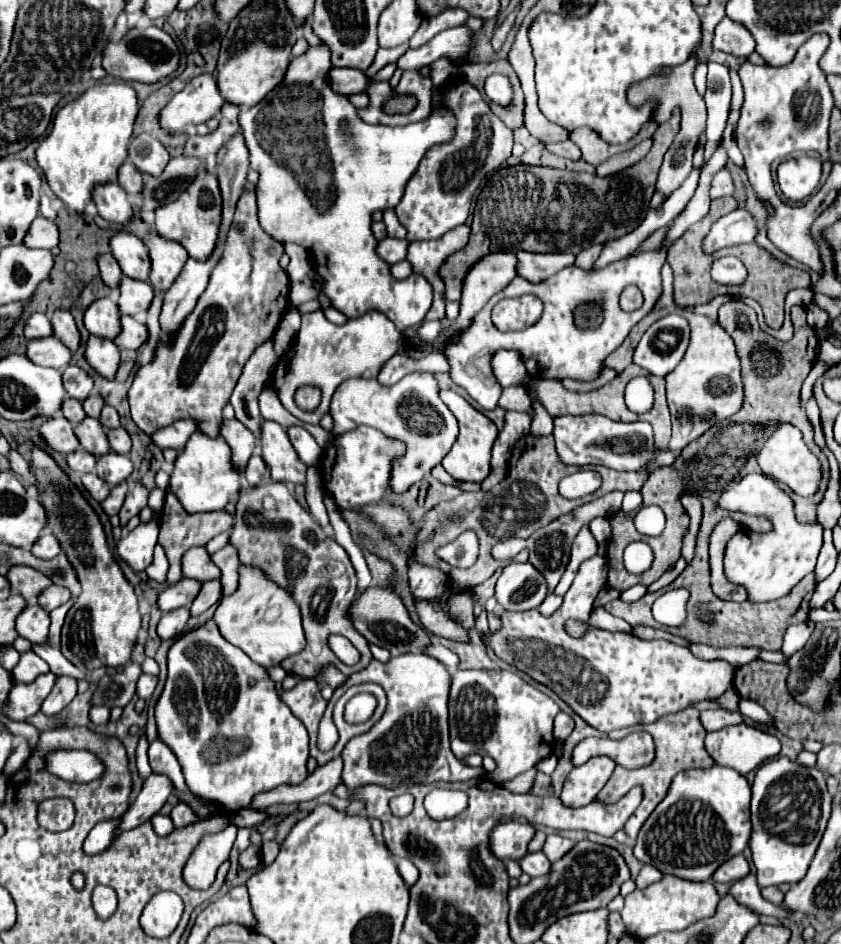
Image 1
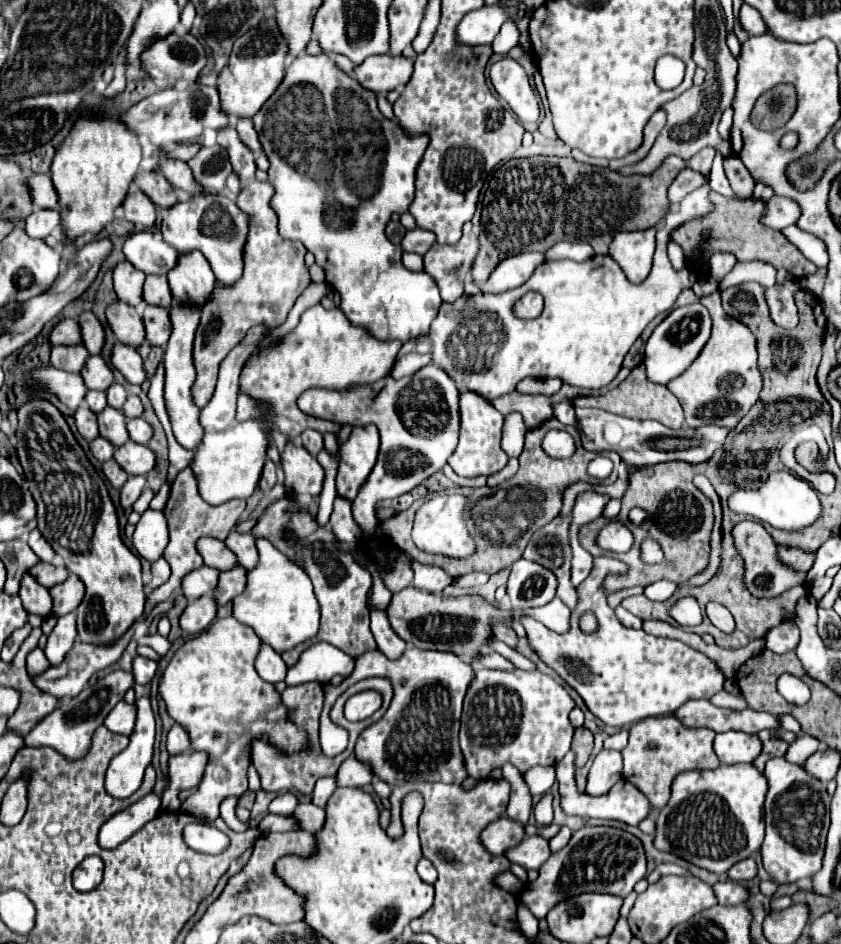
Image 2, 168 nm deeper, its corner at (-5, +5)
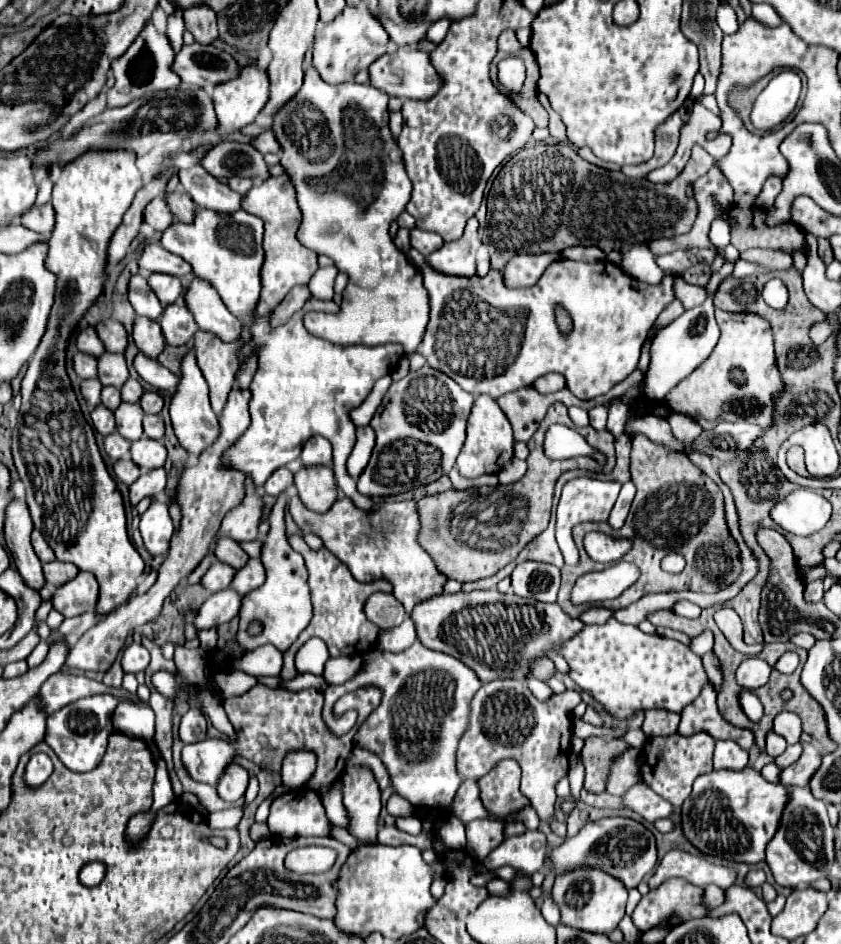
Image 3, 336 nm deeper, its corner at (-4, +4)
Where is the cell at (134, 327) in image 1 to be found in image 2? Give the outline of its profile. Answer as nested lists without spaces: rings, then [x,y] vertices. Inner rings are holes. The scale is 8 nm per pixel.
[[[145,306],[143,324],[145,324],[145,342],[147,344],[151,344],[151,346],[167,344],[169,334],[171,334],[171,322],[169,322],[167,308]]]

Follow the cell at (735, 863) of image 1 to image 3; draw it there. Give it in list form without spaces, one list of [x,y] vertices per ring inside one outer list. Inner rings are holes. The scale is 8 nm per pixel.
[[[752,869],[752,871],[746,875],[746,879],[744,879],[744,883],[746,883],[748,887],[760,887],[764,881],[766,881],[766,875],[764,875],[762,869]]]

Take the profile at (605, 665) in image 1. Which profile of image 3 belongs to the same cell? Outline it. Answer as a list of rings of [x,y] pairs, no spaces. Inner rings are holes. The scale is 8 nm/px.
[[[614,617],[606,625],[586,625],[560,651],[572,669],[570,677],[584,691],[590,691],[616,717],[628,717],[640,709],[642,711],[644,709],[668,709],[668,711],[680,713],[682,707],[690,705],[700,695],[700,691],[708,679],[702,659],[698,655],[694,655],[684,643],[666,639],[660,635],[646,635],[634,625],[618,623]]]

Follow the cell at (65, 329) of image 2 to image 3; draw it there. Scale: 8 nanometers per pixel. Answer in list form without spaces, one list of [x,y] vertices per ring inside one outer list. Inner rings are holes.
[[[86,327],[86,329],[80,331],[80,335],[76,337],[76,347],[78,347],[78,351],[94,355],[94,357],[106,353],[106,349],[104,349],[104,345],[102,345],[94,327]]]

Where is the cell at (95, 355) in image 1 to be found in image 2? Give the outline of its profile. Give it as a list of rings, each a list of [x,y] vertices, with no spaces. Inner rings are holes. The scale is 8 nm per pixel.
[[[115,342],[113,348],[111,348],[111,366],[115,370],[119,370],[125,376],[125,380],[131,382],[131,384],[141,384],[145,380],[143,360],[135,352],[133,346]]]

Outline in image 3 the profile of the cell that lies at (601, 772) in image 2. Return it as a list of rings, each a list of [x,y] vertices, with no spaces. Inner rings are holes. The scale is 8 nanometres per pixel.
[[[630,749],[614,761],[614,765],[610,769],[610,781],[606,787],[608,793],[624,795],[630,787],[634,787],[634,783],[642,781],[642,777],[638,775],[638,767],[640,767],[638,757],[640,757],[640,751]]]

